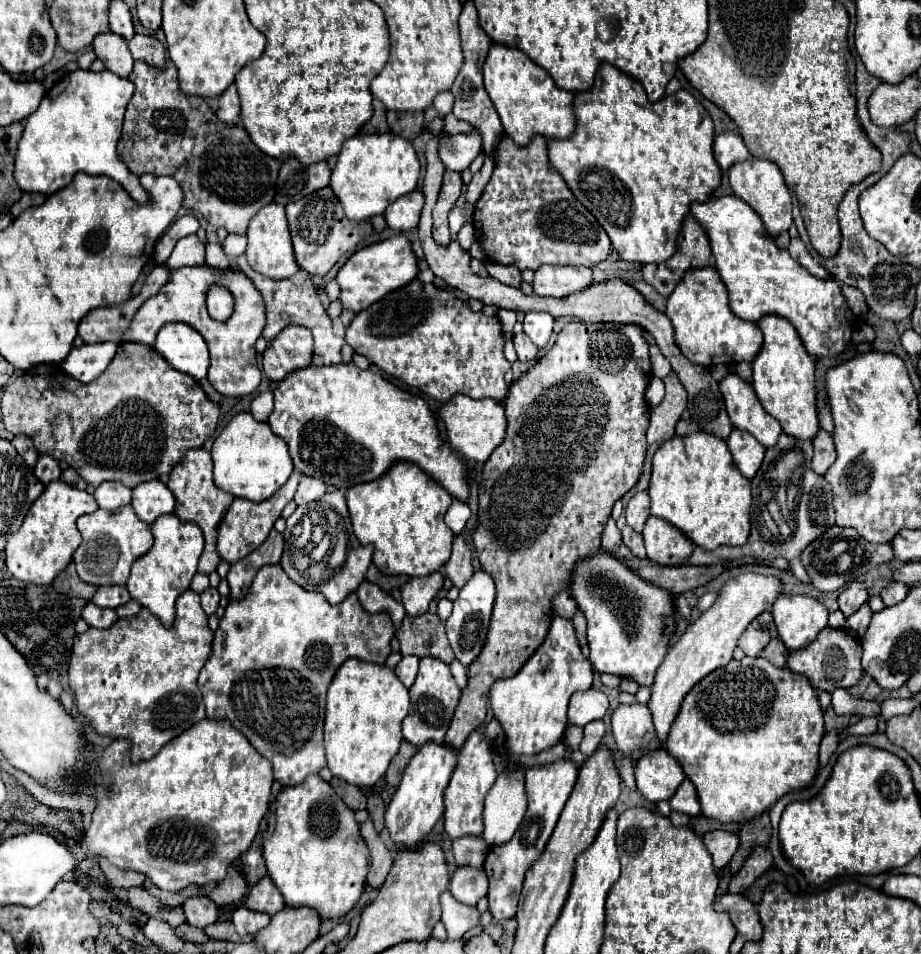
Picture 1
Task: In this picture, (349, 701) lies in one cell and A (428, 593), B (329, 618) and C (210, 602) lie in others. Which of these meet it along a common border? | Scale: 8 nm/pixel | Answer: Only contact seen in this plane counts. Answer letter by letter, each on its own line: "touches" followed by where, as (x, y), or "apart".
A: apart
B: touches (326, 694)
C: apart

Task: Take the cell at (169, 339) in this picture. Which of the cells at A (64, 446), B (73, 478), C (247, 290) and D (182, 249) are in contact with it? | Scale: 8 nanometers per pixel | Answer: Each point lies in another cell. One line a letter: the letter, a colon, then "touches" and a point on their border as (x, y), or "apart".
A: touches (171, 365)
B: apart
C: touches (197, 332)
D: apart

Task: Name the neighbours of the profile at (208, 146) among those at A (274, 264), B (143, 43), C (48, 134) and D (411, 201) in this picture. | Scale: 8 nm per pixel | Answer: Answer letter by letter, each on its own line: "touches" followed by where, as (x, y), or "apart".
A: touches (256, 214)
B: touches (151, 64)
C: touches (121, 131)
D: apart

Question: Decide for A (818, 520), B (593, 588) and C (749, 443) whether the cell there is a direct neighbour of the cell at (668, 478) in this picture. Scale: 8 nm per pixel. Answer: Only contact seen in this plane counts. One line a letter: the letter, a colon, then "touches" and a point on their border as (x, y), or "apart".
A: touches (748, 523)
B: apart
C: touches (735, 463)

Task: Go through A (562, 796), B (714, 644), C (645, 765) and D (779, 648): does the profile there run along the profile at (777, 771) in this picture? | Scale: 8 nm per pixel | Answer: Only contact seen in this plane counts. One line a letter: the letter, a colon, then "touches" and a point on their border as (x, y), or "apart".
A: apart
B: touches (687, 693)
C: touches (677, 761)
D: touches (772, 662)

